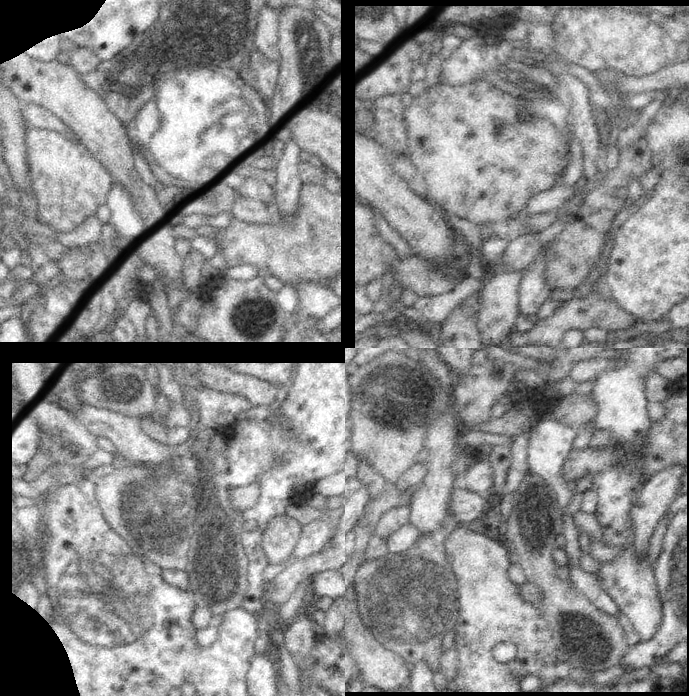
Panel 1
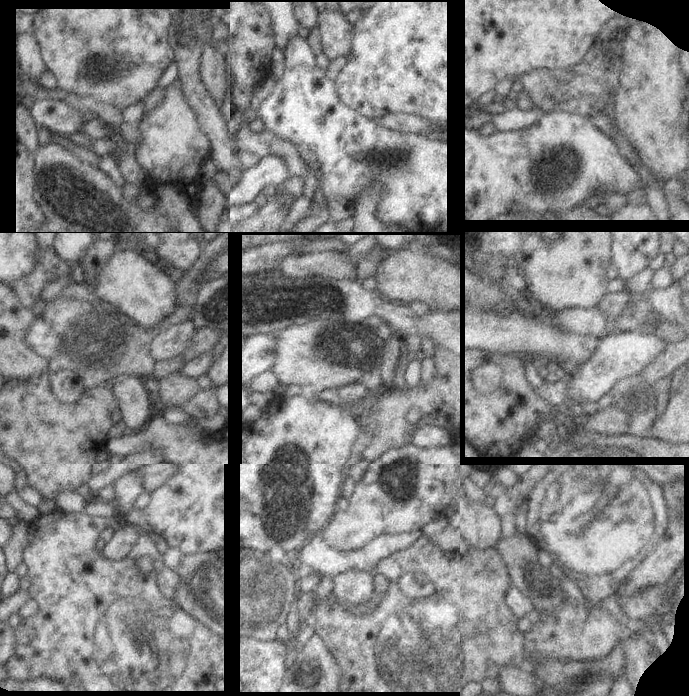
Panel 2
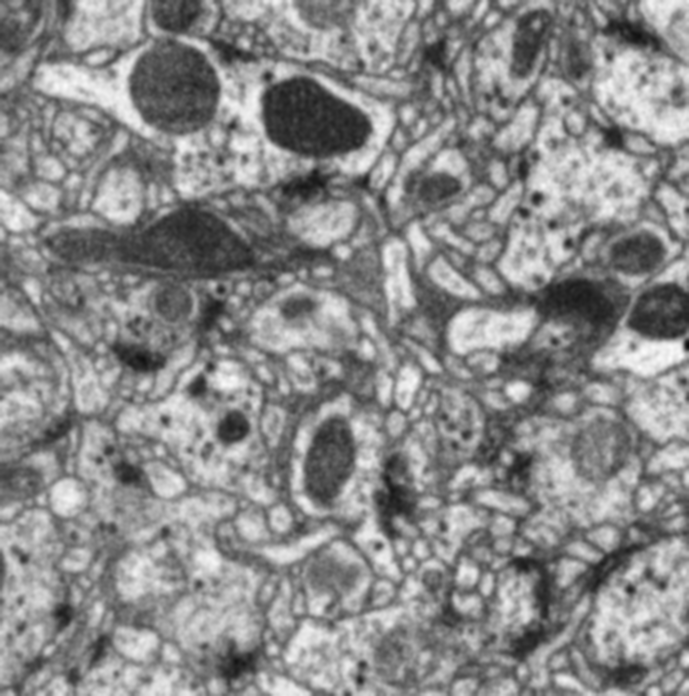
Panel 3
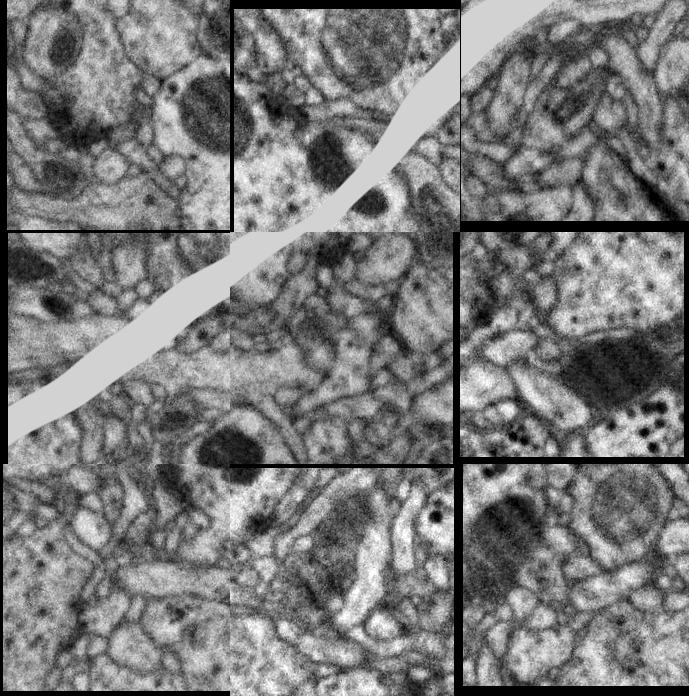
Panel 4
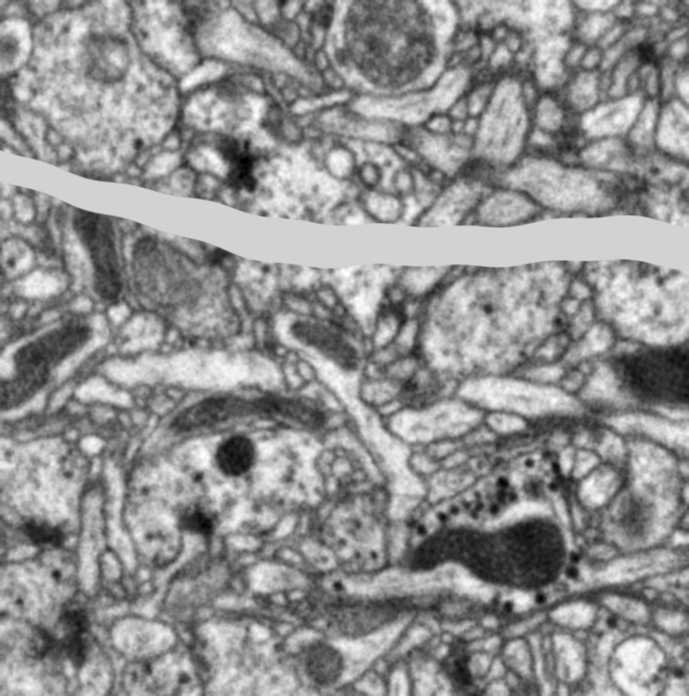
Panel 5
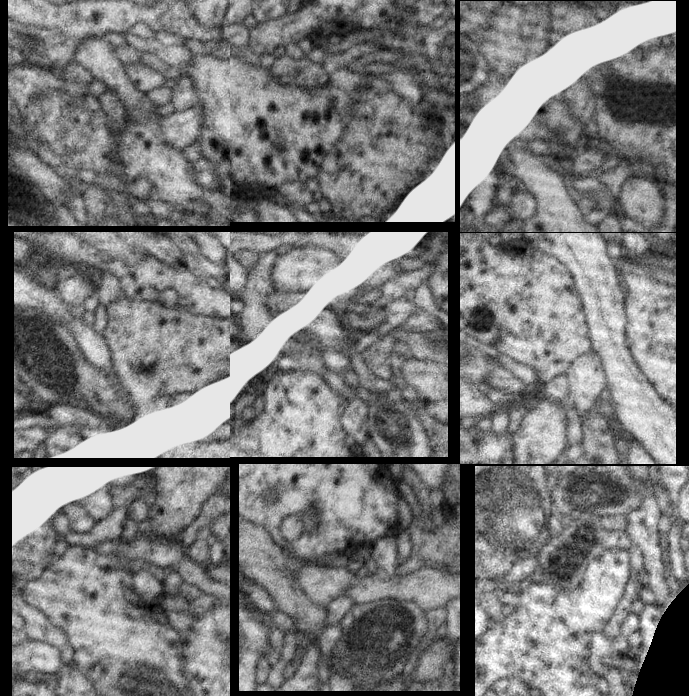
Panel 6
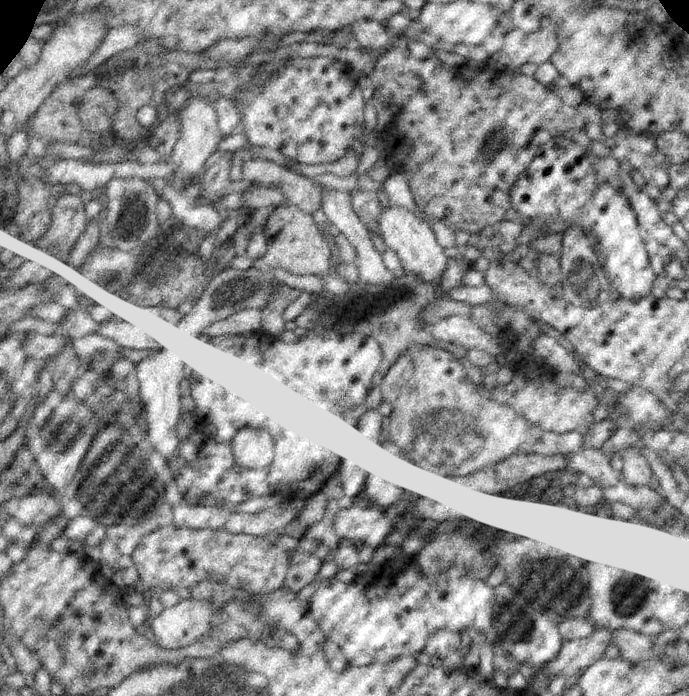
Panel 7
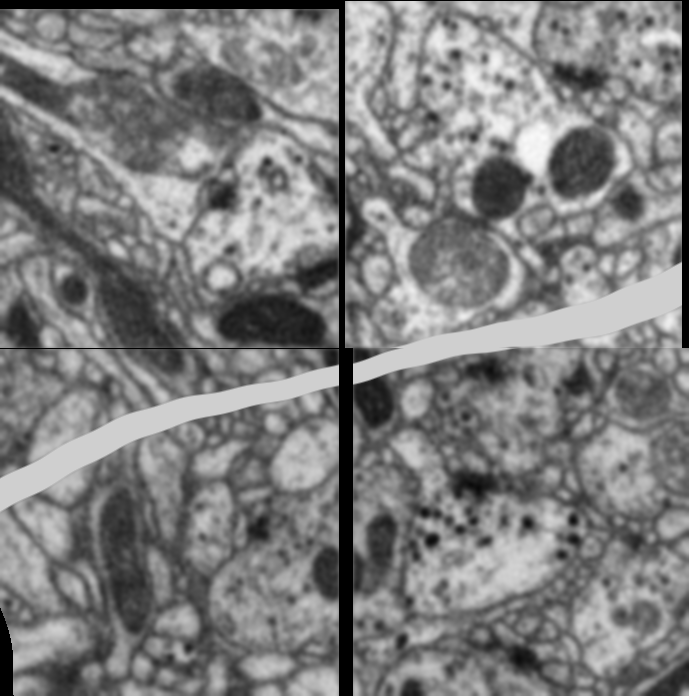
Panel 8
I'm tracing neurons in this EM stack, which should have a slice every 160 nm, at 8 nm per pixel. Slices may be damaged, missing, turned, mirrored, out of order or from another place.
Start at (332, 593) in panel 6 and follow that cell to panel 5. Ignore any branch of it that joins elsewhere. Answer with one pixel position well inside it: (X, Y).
(414, 109)

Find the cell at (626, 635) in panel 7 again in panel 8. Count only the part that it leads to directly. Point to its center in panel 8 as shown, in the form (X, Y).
(629, 208)

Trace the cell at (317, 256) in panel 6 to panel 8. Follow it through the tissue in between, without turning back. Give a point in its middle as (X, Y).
(312, 450)

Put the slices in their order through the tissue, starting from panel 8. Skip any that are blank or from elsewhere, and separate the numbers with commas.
8, 7, 6, 5, 4, 3, 2, 1

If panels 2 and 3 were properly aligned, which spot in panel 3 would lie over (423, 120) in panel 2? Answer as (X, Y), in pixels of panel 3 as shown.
(304, 56)

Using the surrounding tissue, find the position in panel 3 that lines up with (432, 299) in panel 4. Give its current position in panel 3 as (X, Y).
(403, 253)

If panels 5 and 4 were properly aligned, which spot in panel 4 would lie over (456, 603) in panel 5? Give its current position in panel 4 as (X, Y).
(428, 596)

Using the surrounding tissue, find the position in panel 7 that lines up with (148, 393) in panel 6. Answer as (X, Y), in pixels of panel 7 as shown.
(428, 518)

